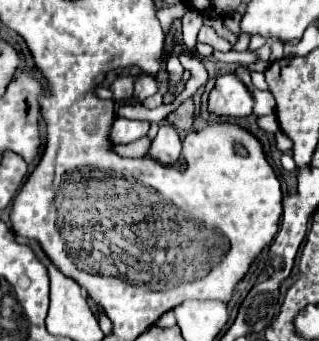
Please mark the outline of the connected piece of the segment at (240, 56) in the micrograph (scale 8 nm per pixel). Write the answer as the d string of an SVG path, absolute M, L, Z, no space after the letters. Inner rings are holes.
M215 50L213 53L214 59L226 63L238 63L248 66L251 63L258 61L258 55L248 50L243 52L230 51L227 53Z

